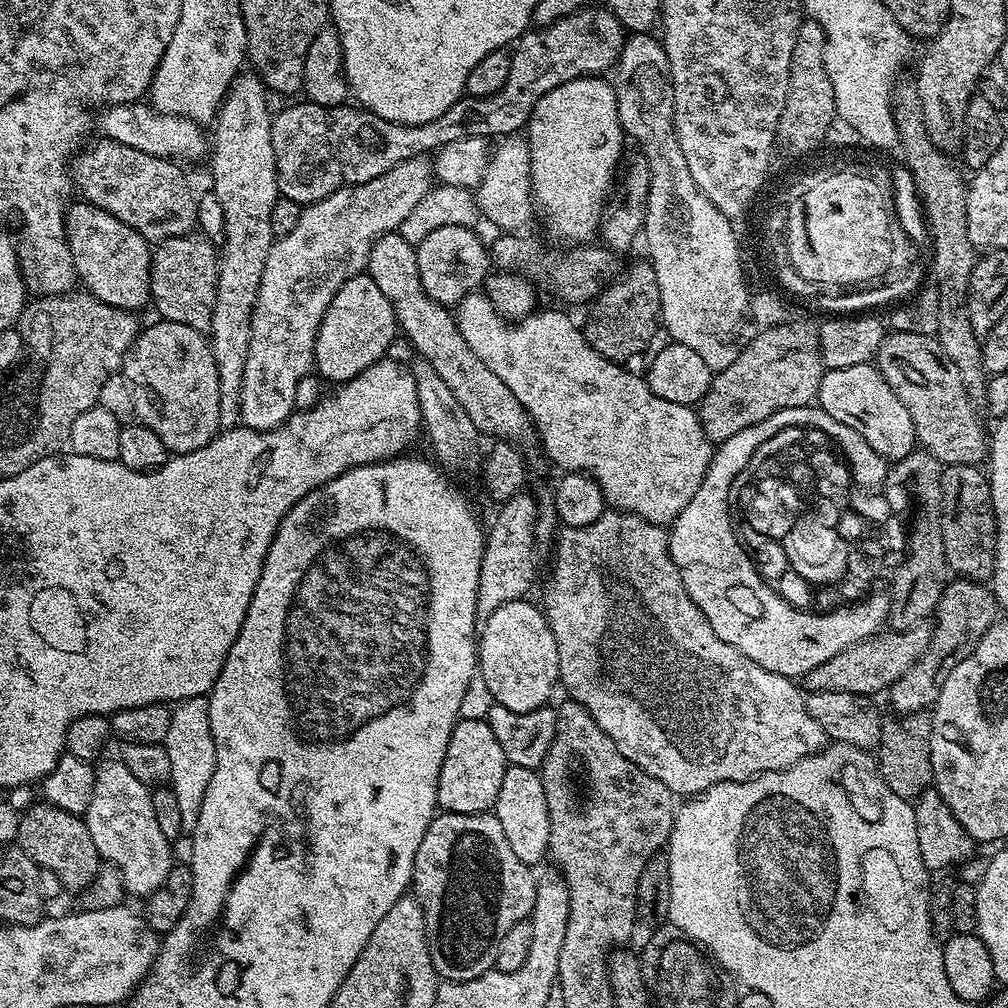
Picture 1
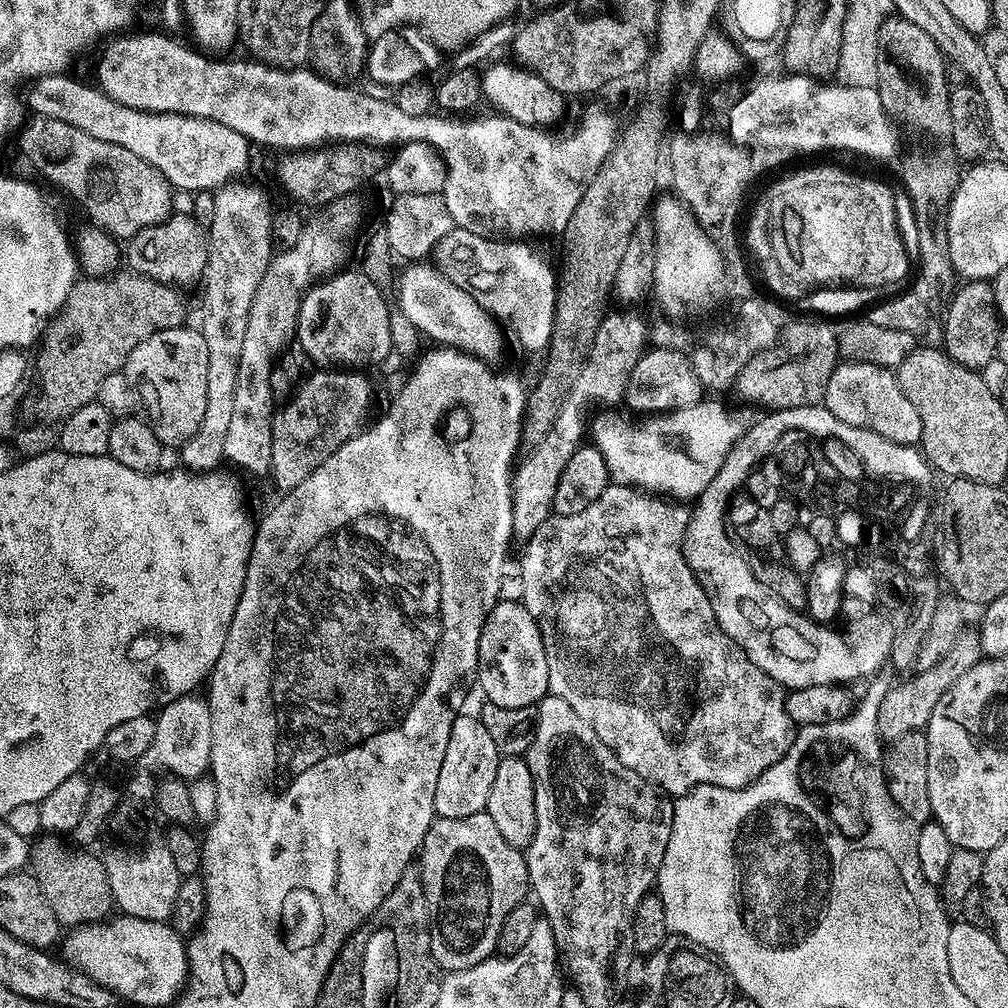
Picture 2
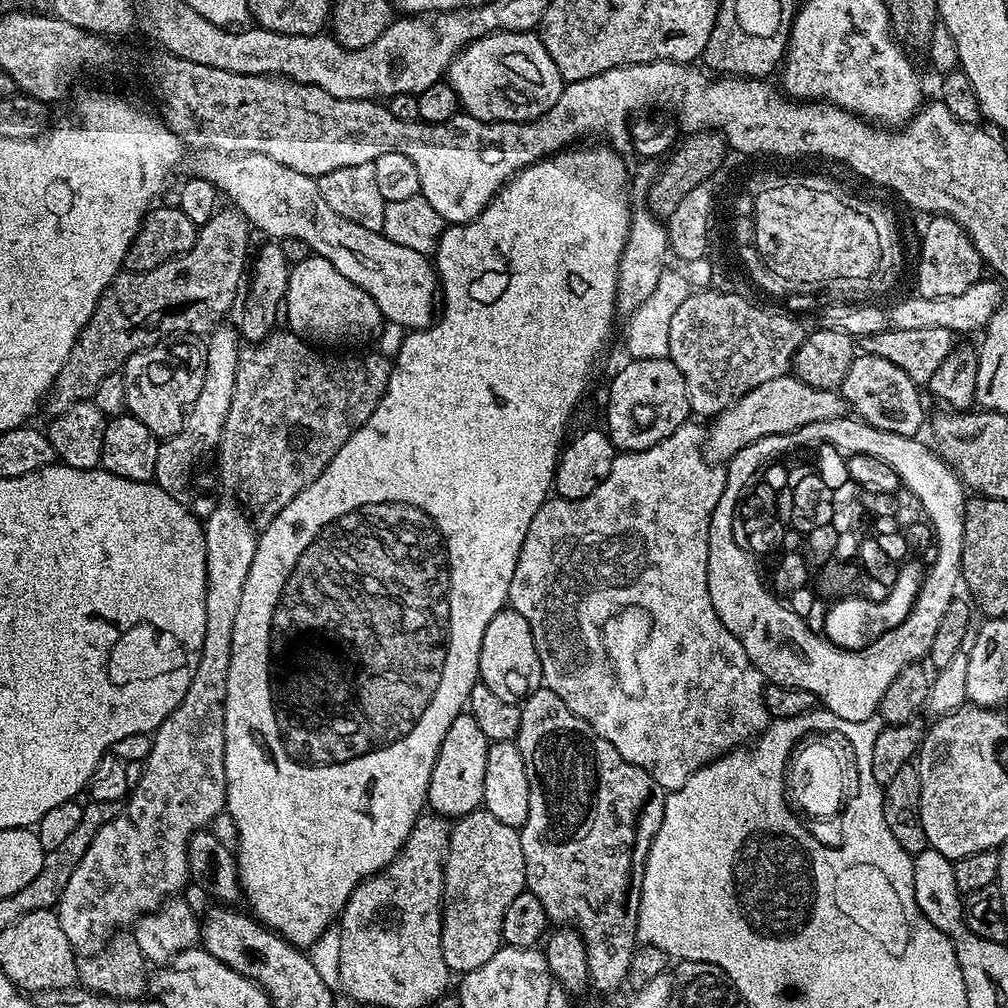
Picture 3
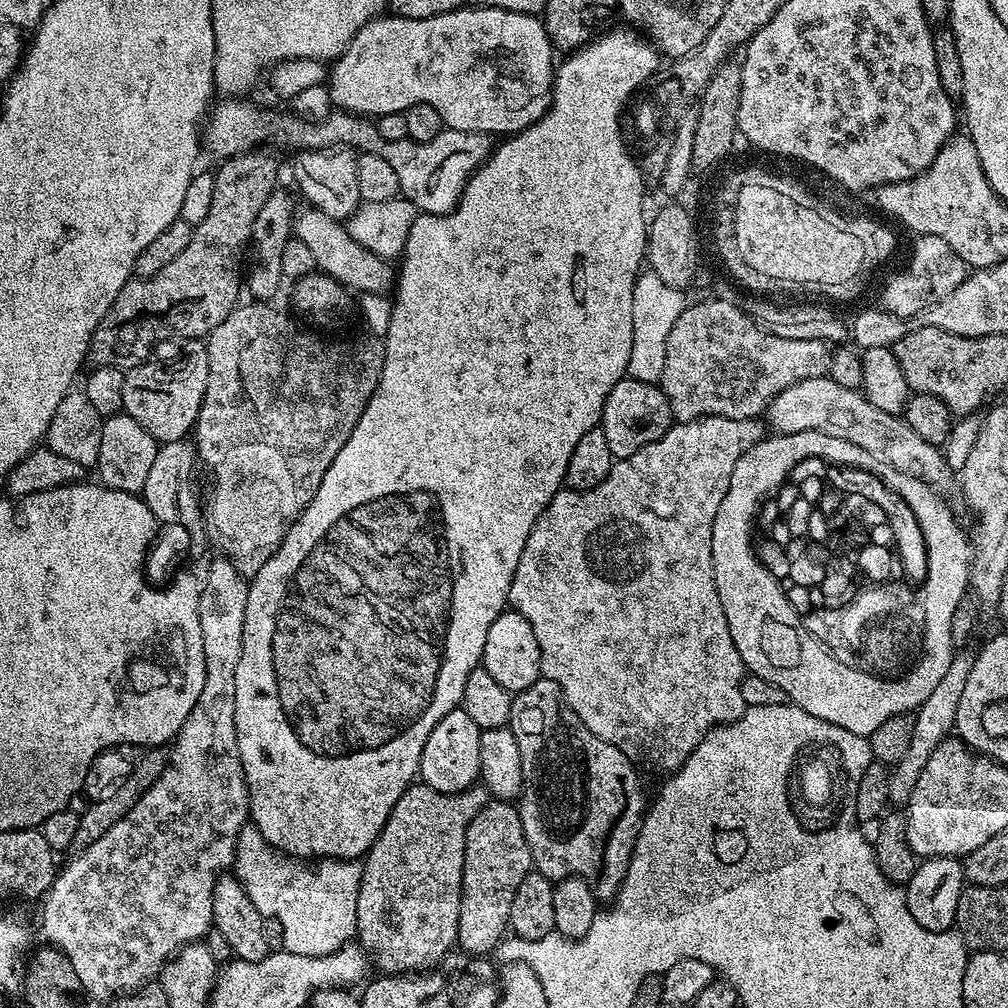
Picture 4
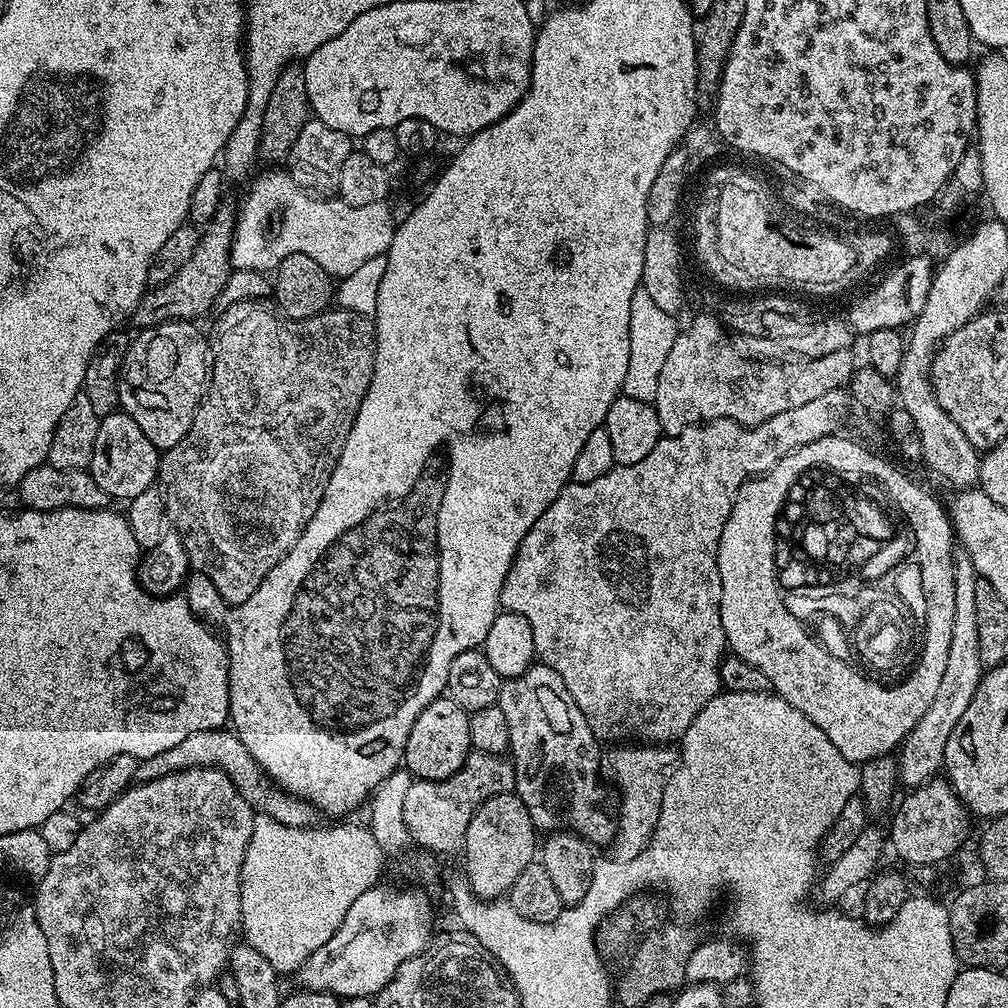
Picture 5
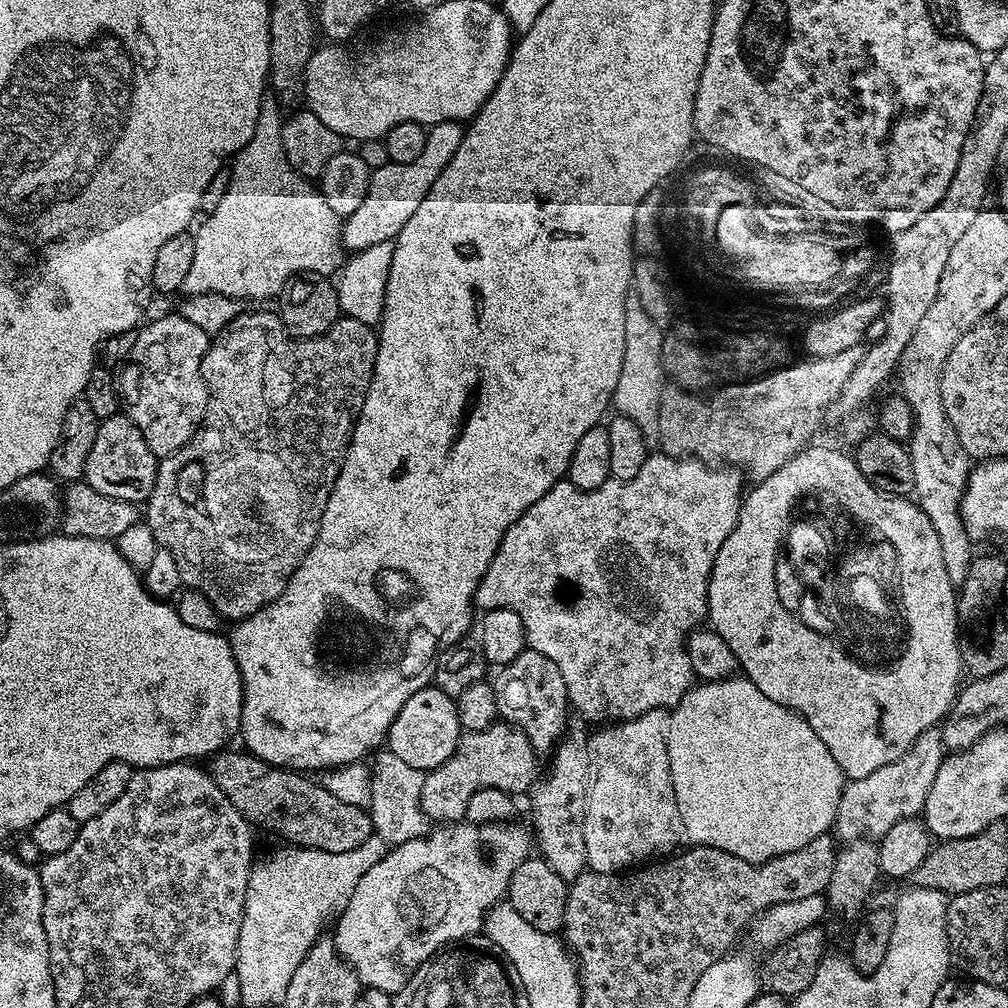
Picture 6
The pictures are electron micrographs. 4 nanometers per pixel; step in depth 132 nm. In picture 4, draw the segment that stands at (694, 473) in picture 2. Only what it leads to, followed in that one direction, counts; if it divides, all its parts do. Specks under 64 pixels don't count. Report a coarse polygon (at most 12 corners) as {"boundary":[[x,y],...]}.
{"boundary":[[831,375],[768,403],[776,434],[822,430],[937,490],[945,453]]}

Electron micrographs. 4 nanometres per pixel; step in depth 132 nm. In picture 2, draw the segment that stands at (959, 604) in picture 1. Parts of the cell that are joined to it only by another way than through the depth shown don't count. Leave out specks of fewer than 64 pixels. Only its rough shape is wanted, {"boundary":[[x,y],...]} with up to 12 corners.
{"boundary":[[975,627],[892,688],[875,735],[891,742],[927,729],[942,694],[982,659]]}

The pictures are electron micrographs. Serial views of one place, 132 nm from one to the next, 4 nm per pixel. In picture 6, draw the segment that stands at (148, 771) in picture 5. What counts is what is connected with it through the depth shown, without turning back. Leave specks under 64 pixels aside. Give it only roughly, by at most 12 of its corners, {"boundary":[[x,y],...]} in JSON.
{"boundary":[[244,750],[211,757],[218,790],[289,845],[346,854],[369,809]]}

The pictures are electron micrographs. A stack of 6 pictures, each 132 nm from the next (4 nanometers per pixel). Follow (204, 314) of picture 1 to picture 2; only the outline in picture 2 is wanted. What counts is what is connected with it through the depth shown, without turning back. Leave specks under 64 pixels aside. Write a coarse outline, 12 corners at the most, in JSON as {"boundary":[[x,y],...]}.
{"boundary":[[191,214],[138,230],[126,264],[185,286],[208,270],[208,237]]}

